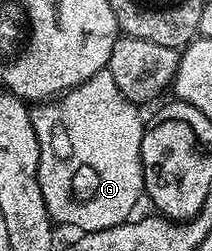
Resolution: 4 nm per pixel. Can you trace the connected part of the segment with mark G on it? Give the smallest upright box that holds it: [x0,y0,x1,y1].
[32,67,145,233]

